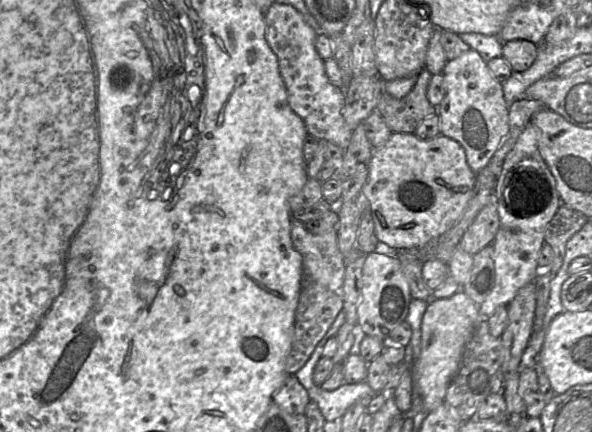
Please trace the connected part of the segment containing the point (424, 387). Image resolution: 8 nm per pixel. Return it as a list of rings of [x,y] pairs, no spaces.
[[[462,289],[448,298],[432,297],[429,302],[421,324],[421,353],[413,366],[415,394],[422,398],[426,413],[445,402],[447,389],[459,370],[464,348],[482,318],[479,305]]]

